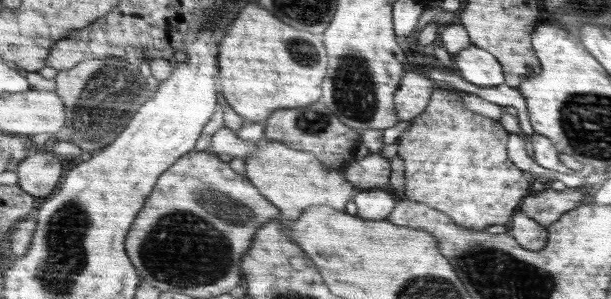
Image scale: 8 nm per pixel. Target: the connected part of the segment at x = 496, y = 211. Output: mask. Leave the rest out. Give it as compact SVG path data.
M444 85L442 87L434 87L434 91L431 94L428 106L425 111L418 115L416 118L410 120L411 128L403 132L398 139L397 155L403 159L405 166L405 197L409 200L429 204L429 206L437 208L439 211L445 212L456 224L460 226L470 228L471 230L485 230L489 225L506 225L507 221L511 221L511 215L515 213L519 201L525 198L529 193L529 181L523 177L523 171L519 167L515 167L511 161L509 161L509 155L505 145L507 145L507 131L499 125L499 120L489 119L487 116L479 115L471 111L463 103L463 96L466 92L462 90L447 89Z

